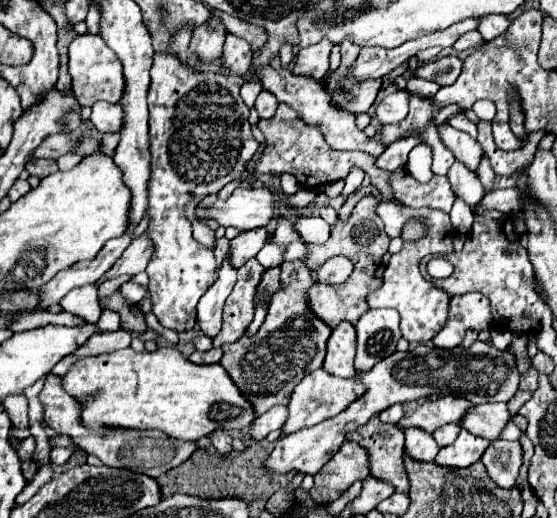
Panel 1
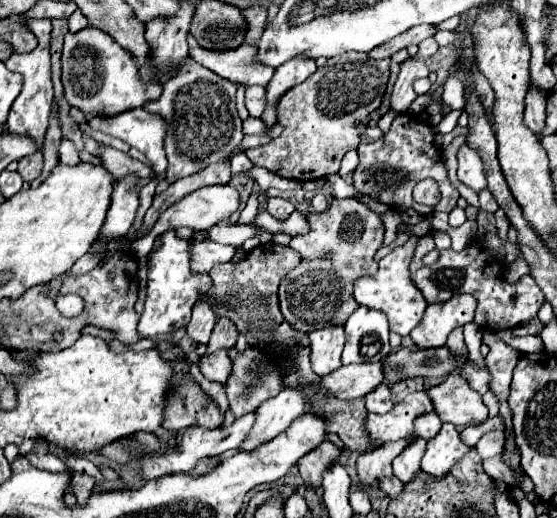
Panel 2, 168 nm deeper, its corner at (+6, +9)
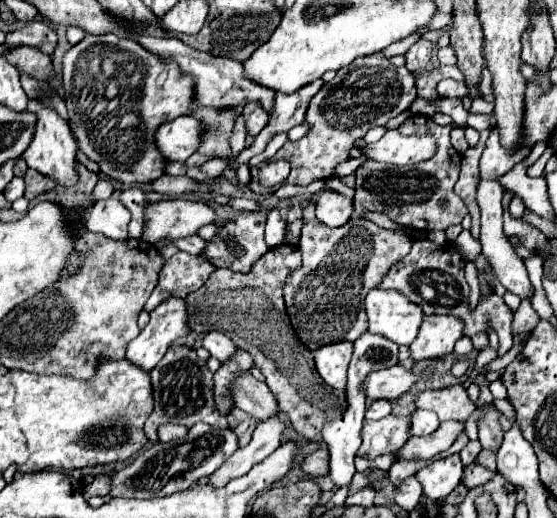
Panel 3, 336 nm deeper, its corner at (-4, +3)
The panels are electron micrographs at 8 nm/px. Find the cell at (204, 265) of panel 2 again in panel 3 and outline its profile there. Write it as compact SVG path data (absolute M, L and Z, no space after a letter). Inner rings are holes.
M188 252L174 254L160 270L160 280L144 310L154 310L168 296L186 296L190 292L196 292L214 270L218 268L208 258L192 256Z

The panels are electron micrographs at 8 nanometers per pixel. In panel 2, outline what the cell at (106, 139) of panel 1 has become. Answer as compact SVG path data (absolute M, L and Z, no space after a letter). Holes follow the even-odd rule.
M100 146L100 152L102 152L100 156L104 160L104 166L110 174L128 176L128 172L132 172L134 176L140 176L140 178L152 178L152 168L148 168L140 160L130 158L128 154L118 152L114 148L108 148L108 146Z

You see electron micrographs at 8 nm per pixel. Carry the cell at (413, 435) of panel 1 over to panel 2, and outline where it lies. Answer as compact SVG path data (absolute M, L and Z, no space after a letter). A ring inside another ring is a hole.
M414 438L406 448L404 452L394 460L394 476L406 484L410 482L418 470L420 470L420 460L424 456L424 450L426 450L426 442L422 438Z

